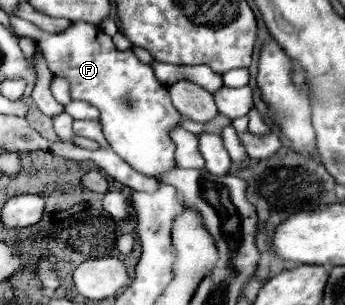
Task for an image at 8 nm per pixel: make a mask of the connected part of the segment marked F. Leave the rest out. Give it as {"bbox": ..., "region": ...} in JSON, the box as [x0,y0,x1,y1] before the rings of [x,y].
{"bbox":[26,21,230,177],"region":[[[77,21],[62,33],[46,33],[46,31],[28,31],[26,37],[34,39],[42,49],[42,55],[48,63],[48,69],[70,83],[72,99],[86,101],[100,111],[100,125],[104,137],[108,139],[114,153],[118,153],[130,167],[136,171],[156,177],[162,171],[176,167],[174,163],[174,147],[170,133],[172,127],[182,125],[190,133],[216,133],[222,135],[222,129],[230,125],[226,115],[216,115],[212,121],[198,123],[182,115],[170,99],[168,85],[162,85],[152,67],[142,63],[130,49],[118,51],[112,39],[102,33],[96,25]]]}

